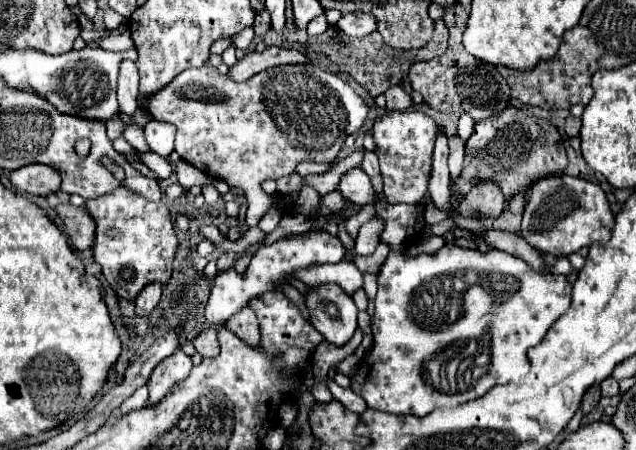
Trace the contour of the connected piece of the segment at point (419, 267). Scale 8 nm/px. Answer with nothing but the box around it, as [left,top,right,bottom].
[352,197,572,415]

